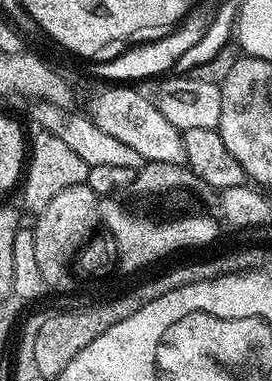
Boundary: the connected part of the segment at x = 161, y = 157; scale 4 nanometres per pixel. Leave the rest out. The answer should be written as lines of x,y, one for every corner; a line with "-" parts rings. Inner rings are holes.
115,84
110,87
95,102
95,114
93,121
101,132
109,132
116,140
122,140
127,147
134,148
141,152
141,156
148,162
161,161
186,166
185,144
183,143
182,133
157,108
151,103
150,97
143,94
131,84

